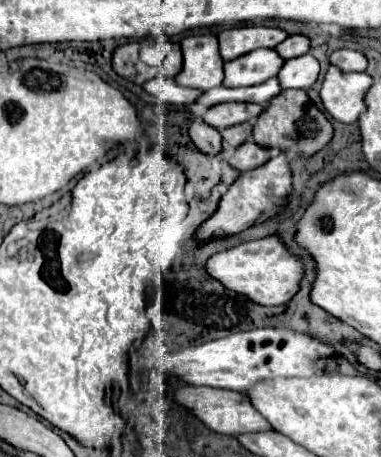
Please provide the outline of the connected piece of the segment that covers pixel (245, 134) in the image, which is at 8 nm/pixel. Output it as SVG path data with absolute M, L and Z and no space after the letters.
M241 123L241 125L235 125L235 127L223 129L221 135L223 135L223 141L225 141L229 147L235 149L235 147L239 147L239 145L243 145L245 141L251 139L251 131L253 131L253 127L251 127L249 123Z

